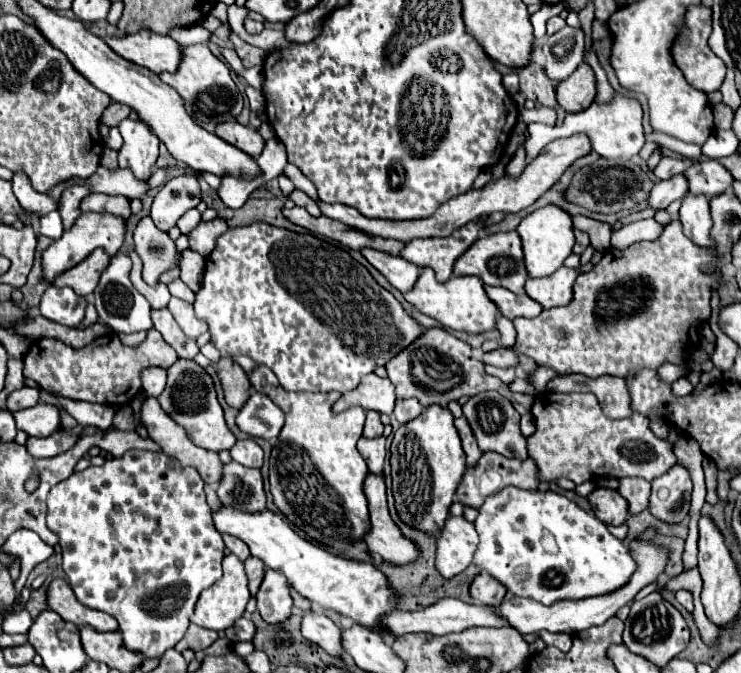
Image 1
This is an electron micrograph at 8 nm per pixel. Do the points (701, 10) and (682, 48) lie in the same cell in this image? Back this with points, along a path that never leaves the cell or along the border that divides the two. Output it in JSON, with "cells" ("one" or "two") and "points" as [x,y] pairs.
{"cells":"one","points":[[695,30]]}

